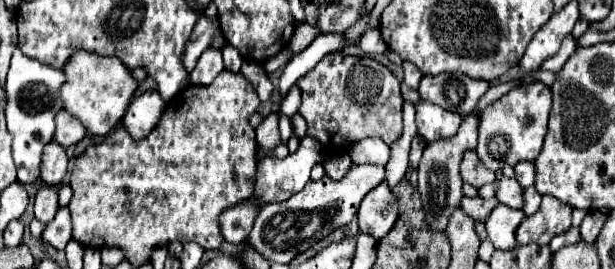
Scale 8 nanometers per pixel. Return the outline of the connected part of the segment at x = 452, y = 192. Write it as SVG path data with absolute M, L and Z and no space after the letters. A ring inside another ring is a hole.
M481 111L479 113L469 113L465 115L459 131L451 139L437 139L435 143L427 143L421 163L419 163L419 193L423 201L423 211L427 213L427 225L431 231L445 231L449 217L455 209L461 207L463 199L463 181L459 177L459 165L463 159L463 153L467 149L477 147L477 135L479 135L479 121L481 121Z

